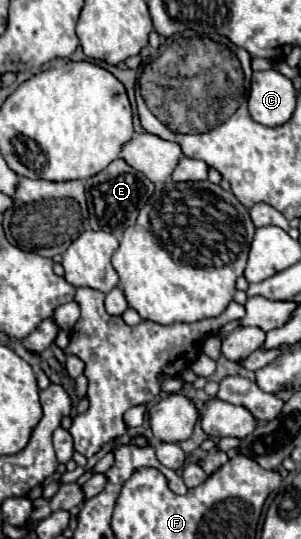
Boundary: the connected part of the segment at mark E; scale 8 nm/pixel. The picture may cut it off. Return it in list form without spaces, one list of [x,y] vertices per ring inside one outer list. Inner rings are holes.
[[[124,159],[112,161],[104,171],[88,177],[84,185],[90,211],[90,227],[94,231],[108,231],[118,239],[122,237],[128,225],[134,225],[138,211],[146,205],[146,201],[154,193],[154,185],[144,177],[144,173],[132,169]]]

